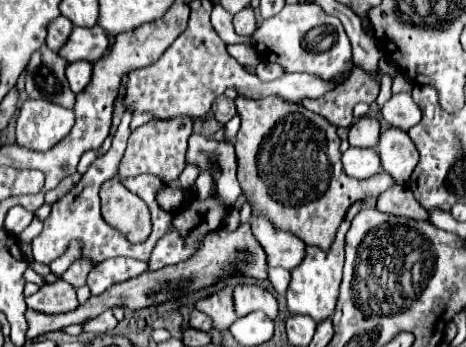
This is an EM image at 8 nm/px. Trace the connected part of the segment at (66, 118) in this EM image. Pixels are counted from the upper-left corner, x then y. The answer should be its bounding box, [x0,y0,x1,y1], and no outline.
[16,100,74,152]

